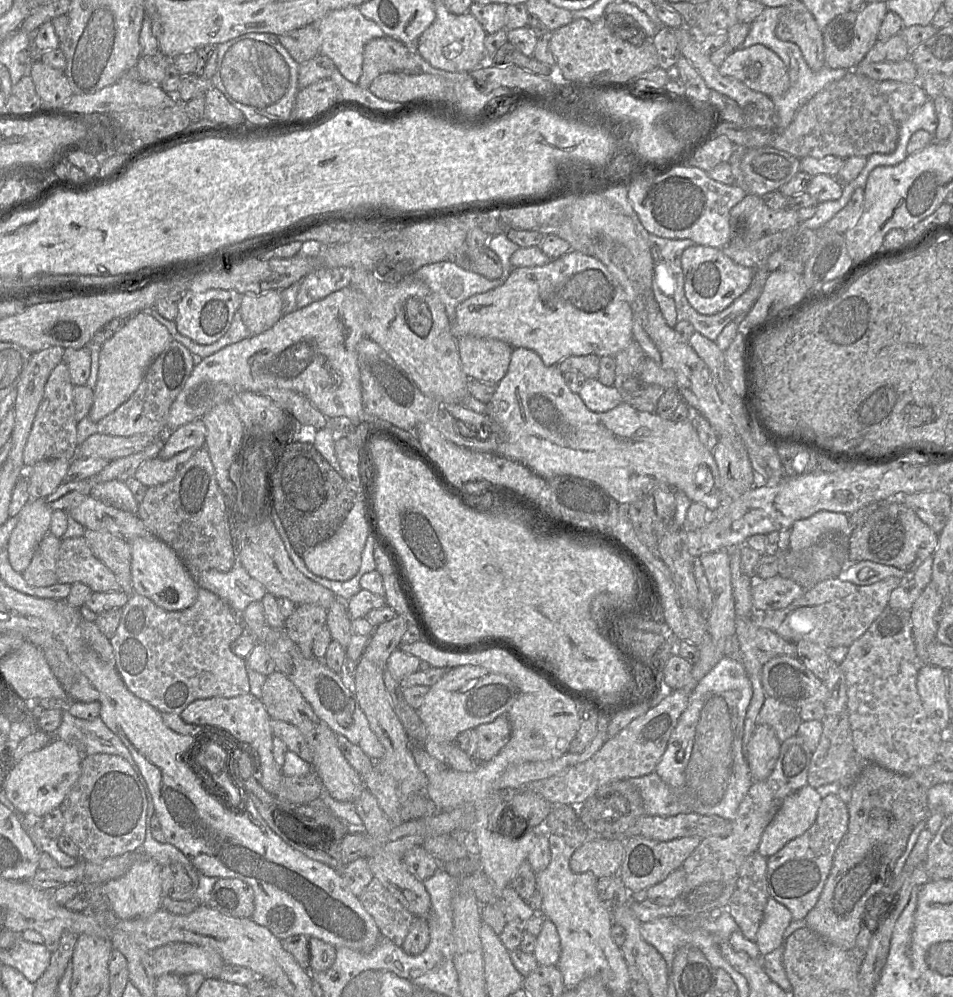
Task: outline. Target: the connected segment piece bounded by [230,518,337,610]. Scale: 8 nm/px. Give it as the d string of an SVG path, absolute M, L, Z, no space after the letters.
M271 518L252 524L231 523L231 537L236 560L247 573L275 597L288 598L296 605L315 604L328 610L337 596L329 589L303 575L293 564Z

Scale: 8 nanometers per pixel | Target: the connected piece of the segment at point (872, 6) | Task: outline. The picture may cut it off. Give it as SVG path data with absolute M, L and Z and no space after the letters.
M871 2L858 12L848 11L831 20L823 31L824 57L832 69L853 70L878 41L880 26L888 12L885 2Z

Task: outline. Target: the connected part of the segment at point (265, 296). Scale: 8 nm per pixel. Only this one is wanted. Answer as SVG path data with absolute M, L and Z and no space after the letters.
M281 290L241 296L239 313L251 335L270 329L282 317Z

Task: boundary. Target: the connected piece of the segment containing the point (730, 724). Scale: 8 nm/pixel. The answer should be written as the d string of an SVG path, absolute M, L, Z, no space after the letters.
M725 656L698 682L696 687L691 691L688 705L681 714L676 727L673 729L668 740L666 750L655 767L655 772L658 776L673 790L680 802L686 806L687 813L693 812L701 815L717 815L730 821L736 817L738 807L754 781L743 749L744 721L752 696L752 684L742 662Z

